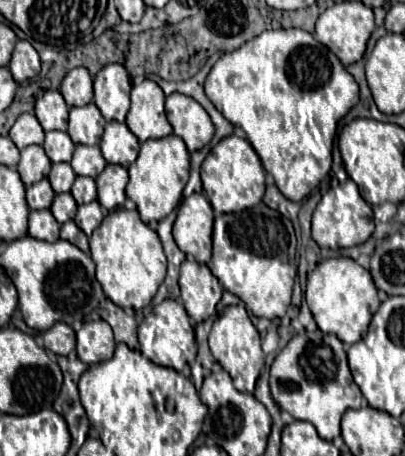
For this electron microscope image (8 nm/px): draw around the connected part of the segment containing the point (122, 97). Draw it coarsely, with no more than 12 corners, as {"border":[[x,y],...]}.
{"border":[[123,65],[93,79],[95,105],[107,121],[125,123],[131,79]]}

